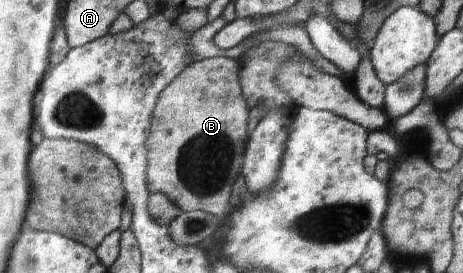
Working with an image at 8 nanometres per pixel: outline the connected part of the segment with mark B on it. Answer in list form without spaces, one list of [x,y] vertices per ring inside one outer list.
[[[215,56],[187,67],[161,93],[149,133],[149,189],[167,193],[182,213],[201,210],[217,216],[220,225],[229,219],[229,197],[239,177],[247,141],[247,103],[239,85],[237,60]]]

